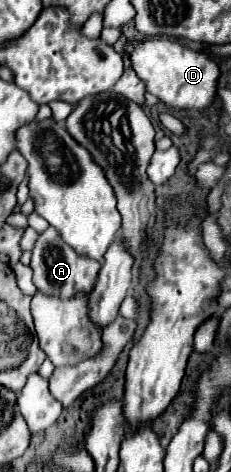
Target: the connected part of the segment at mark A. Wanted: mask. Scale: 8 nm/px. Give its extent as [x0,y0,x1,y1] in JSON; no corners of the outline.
[30,227,100,297]

